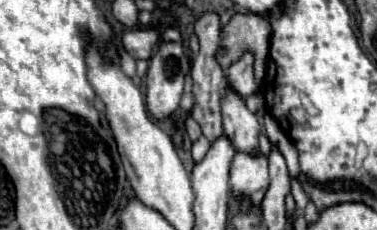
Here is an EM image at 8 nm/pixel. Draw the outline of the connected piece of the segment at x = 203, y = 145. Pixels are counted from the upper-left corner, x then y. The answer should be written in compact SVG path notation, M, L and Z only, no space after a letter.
M201 136L197 142L193 142L193 150L191 150L191 154L193 154L193 160L195 162L199 162L203 156L205 156L205 152L209 150L209 140L205 138L205 136Z

